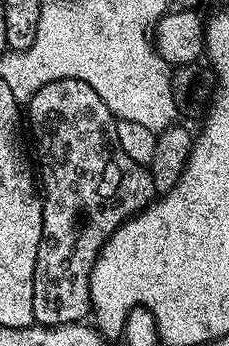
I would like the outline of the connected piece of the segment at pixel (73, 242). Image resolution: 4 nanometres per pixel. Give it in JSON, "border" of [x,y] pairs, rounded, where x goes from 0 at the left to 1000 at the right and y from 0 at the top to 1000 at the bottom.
{"border":[[[245,231],[227,243],[192,243],[192,254],[131,283],[122,315],[131,376],[148,384],[166,468],[183,477],[175,526],[192,540],[179,564],[183,691],[148,777],[148,925],[170,942],[293,942],[319,931],[354,934],[371,922],[358,916],[397,905],[393,789],[445,731],[445,711],[533,645],[677,581],[681,552],[651,488],[594,474],[594,462],[524,428],[507,405],[498,327],[402,254],[384,254],[384,243],[349,231]]]}

